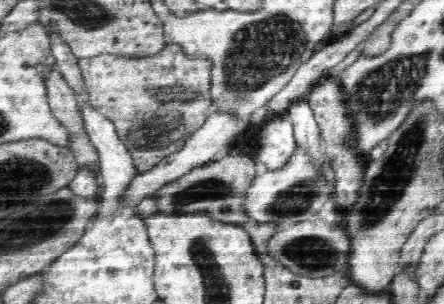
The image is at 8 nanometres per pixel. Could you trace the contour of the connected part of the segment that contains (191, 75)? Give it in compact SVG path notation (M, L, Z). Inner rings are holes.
M167 44L158 54L154 54L154 56L144 56L144 58L130 58L129 56L116 56L115 54L104 53L92 58L78 59L78 64L81 68L81 75L83 76L84 83L86 83L86 89L88 89L88 103L95 110L98 110L100 115L108 118L113 123L119 139L130 152L133 165L137 169L138 175L161 164L162 160L166 159L168 156L178 153L184 147L186 141L190 140L190 135L206 124L207 117L211 114L210 110L213 104L213 99L210 94L212 62L210 62L210 59L204 57L190 58L179 44Z

